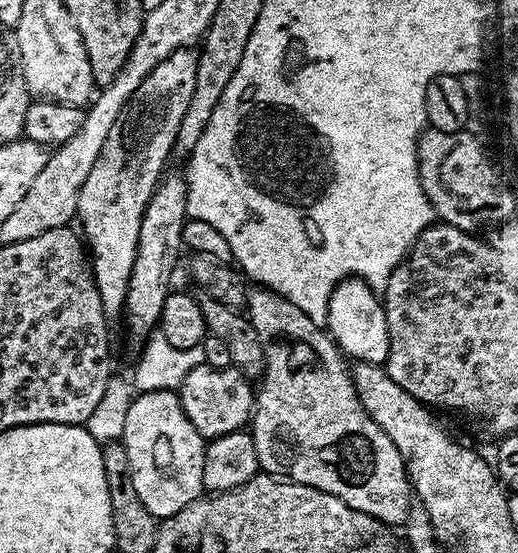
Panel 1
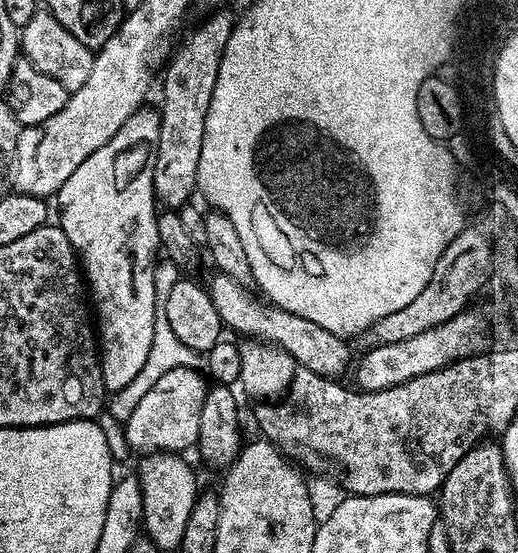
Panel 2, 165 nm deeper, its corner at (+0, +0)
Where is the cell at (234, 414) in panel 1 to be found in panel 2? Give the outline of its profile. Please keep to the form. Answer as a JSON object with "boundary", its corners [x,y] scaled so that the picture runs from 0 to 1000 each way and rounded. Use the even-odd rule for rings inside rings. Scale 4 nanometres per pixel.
{"boundary":[[[346,665],[344,669],[326,669],[319,680],[305,684],[297,698],[290,698],[288,709],[278,714],[274,727],[259,734],[259,749],[237,761],[239,796],[268,821],[292,821],[297,817],[330,817],[334,821],[353,819],[353,810],[363,810],[384,797],[382,770],[390,763],[390,727],[398,720],[403,696],[394,694],[396,682],[375,665]]]}

